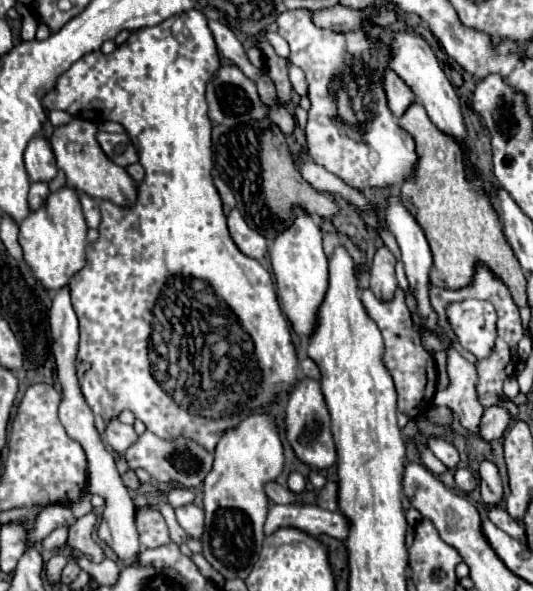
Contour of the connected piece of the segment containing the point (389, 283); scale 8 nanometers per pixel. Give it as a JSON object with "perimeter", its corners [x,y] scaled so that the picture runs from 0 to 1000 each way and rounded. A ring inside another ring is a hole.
{"perimeter":[[[713,416],[694,450],[694,491],[713,508],[732,508],[739,501],[739,491],[747,484],[739,450],[743,450],[739,430],[724,416]]]}

